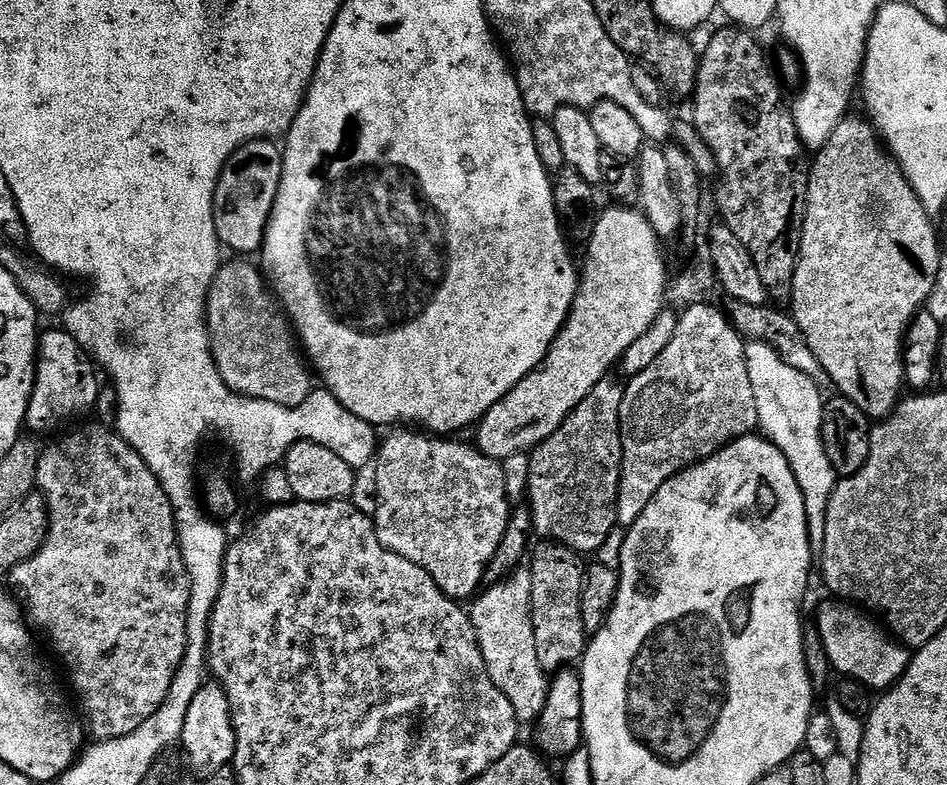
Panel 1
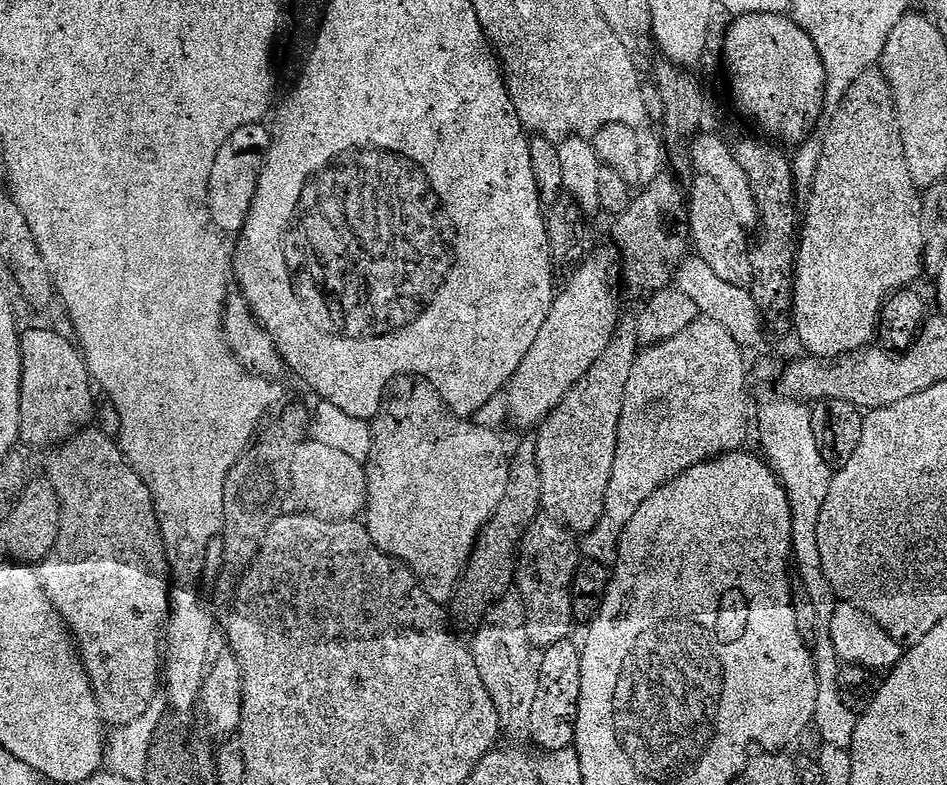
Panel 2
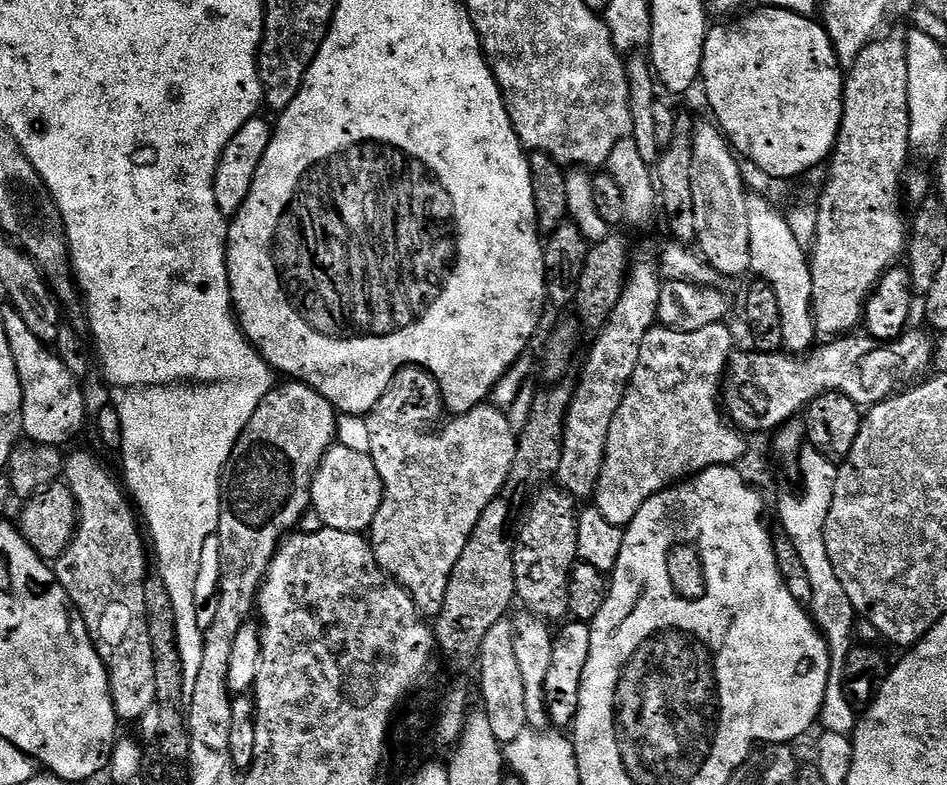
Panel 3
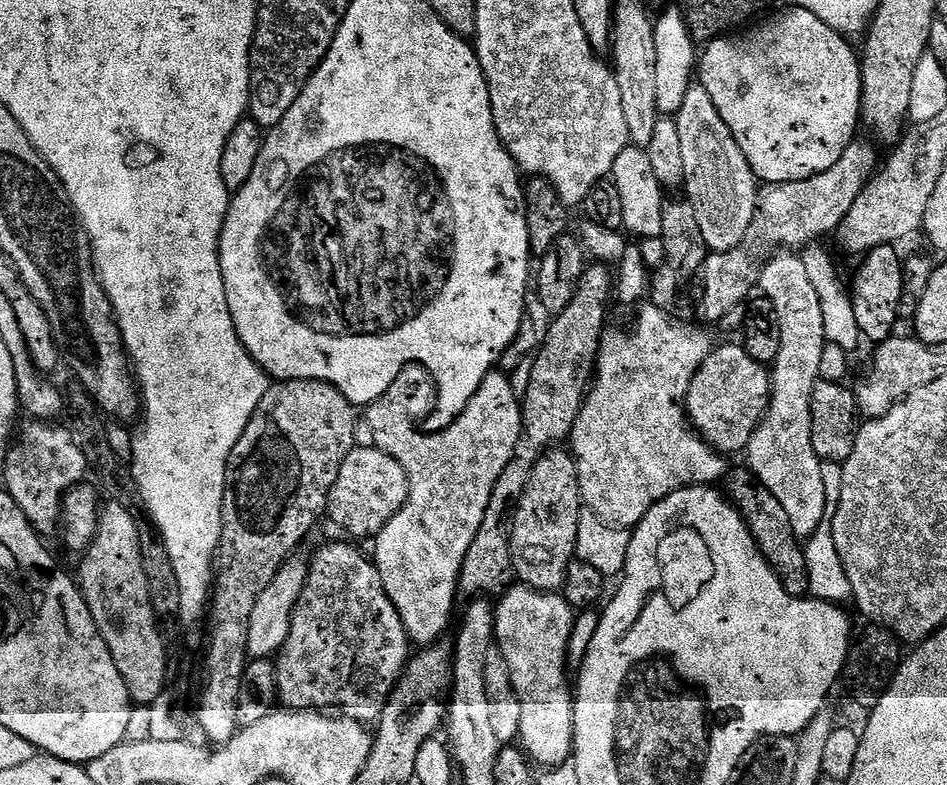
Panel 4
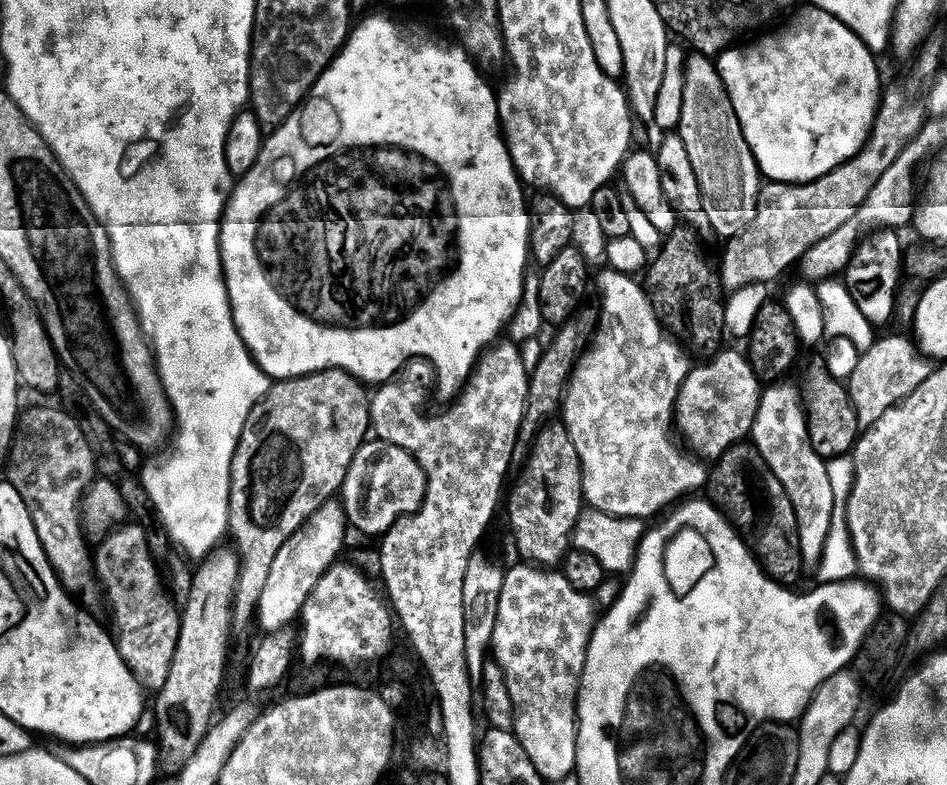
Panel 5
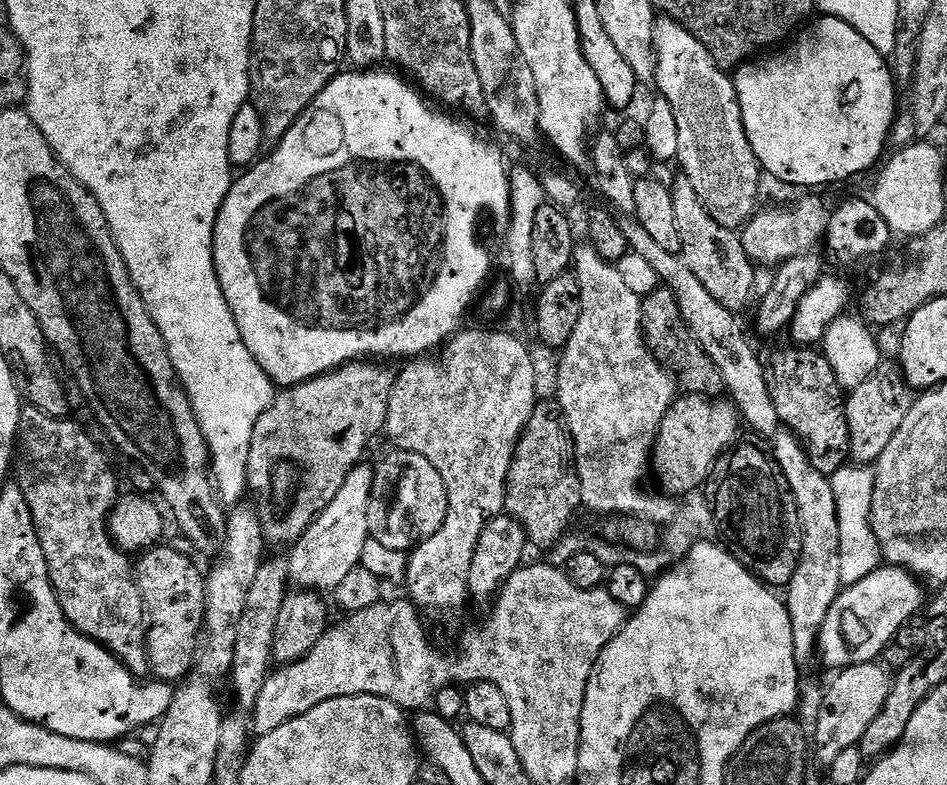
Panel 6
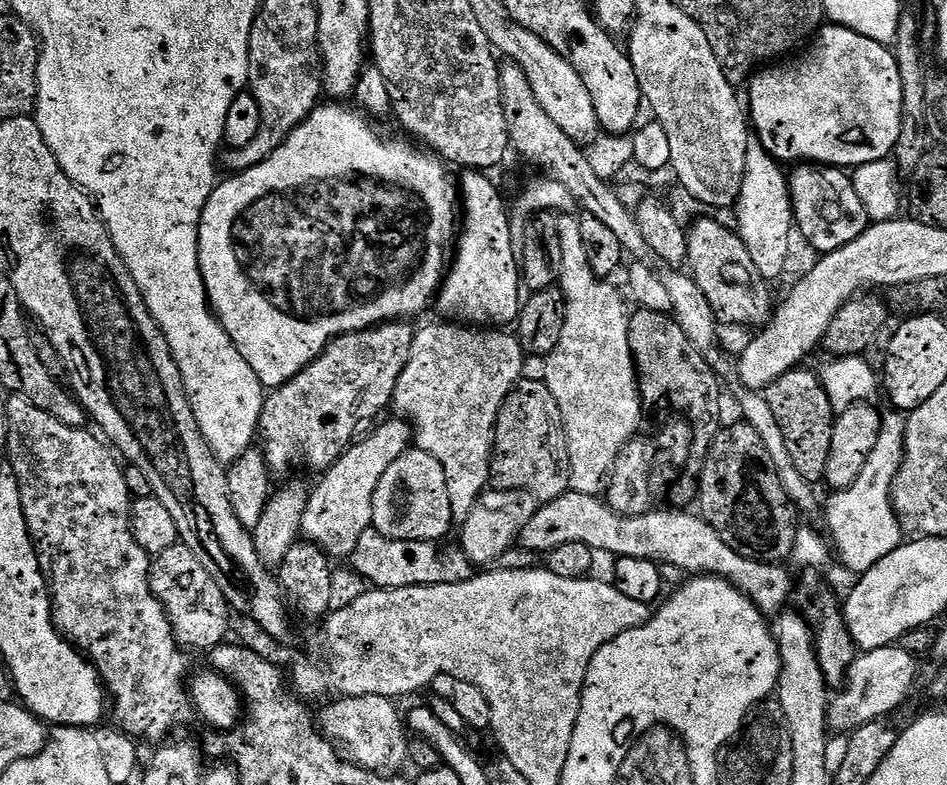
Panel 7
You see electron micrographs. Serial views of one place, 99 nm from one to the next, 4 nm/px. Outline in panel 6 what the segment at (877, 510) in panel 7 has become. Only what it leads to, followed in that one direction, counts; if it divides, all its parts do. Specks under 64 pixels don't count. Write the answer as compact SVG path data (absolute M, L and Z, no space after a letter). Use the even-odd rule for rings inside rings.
M843 466L830 476L832 493L836 499L838 518L838 558L836 569L840 575L841 585L857 584L878 567L878 549L872 533L872 524L868 521L869 506L872 500L873 473L864 466Z

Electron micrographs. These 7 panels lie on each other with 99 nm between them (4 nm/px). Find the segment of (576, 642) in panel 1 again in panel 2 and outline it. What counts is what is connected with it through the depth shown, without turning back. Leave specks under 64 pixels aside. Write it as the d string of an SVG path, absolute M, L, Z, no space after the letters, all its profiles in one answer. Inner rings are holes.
M541 514L526 530L516 561L515 591L528 612L527 641L533 649L543 650L569 639L574 621L571 612L571 584L582 559L578 540L555 516Z

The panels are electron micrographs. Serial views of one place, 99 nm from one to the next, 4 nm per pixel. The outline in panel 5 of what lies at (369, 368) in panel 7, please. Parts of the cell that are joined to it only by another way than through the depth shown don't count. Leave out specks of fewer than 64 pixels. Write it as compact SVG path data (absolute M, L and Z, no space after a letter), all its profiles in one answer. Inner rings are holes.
M327 368L324 372L315 372L309 376L299 376L293 380L281 380L273 383L269 387L267 396L261 400L258 406L250 414L246 426L242 430L242 438L238 442L238 450L234 454L232 463L232 485L230 486L230 514L228 515L228 527L235 547L240 554L240 581L234 606L232 607L232 622L237 629L244 630L244 621L253 623L257 615L257 609L260 606L262 592L266 587L266 580L270 575L270 568L274 565L274 558L278 557L278 552L282 546L289 542L291 536L303 526L305 522L314 514L322 505L331 501L343 489L344 480L348 477L348 467L354 462L358 450L369 439L370 429L372 426L372 396L364 381L340 368Z

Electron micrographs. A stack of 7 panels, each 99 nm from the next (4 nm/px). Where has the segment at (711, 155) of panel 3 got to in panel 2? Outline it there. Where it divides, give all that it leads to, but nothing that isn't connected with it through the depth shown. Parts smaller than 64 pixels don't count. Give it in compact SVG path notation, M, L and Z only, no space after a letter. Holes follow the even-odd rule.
M697 175L691 181L688 198L688 230L695 255L701 256L725 282L733 286L748 288L752 282L752 267L748 261L750 239L745 225L734 218L734 210L730 210L730 202L726 194L720 190L710 178Z

